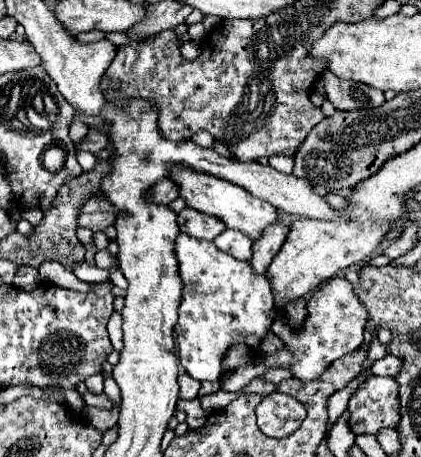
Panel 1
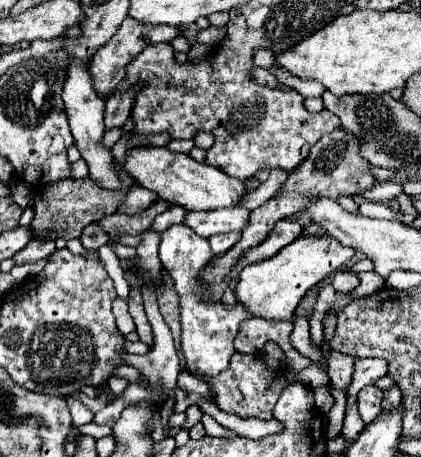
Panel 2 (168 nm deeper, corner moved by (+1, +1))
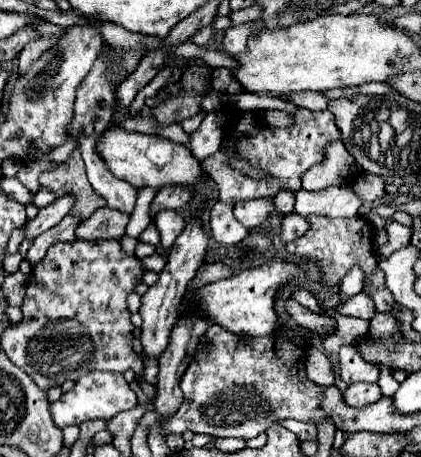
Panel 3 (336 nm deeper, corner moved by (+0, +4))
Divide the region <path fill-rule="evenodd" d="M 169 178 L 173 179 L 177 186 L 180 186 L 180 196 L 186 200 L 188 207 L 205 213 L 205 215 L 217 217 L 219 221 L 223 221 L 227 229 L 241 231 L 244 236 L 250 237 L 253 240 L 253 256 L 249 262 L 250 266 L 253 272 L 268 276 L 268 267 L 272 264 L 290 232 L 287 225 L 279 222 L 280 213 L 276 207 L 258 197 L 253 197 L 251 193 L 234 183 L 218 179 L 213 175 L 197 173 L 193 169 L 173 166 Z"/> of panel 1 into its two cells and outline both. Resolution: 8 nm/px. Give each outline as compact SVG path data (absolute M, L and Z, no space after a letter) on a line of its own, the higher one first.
M179 166L172 167L169 178L173 179L177 186L180 186L180 196L186 200L188 207L205 213L205 215L217 217L219 221L223 221L227 229L241 231L244 236L248 236L252 240L260 239L265 228L279 223L280 213L276 207L268 204L267 201L258 199L258 197L253 197L251 193L234 183Z
M279 222L265 228L260 239L253 240L253 256L249 262L253 272L268 276L268 267L282 248L288 232L290 228Z

